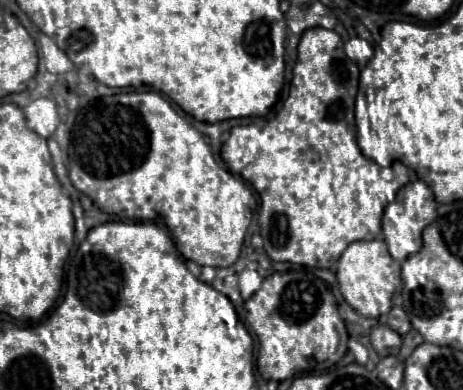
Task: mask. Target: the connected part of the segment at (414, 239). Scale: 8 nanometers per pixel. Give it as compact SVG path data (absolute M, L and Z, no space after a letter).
M422 180L408 182L406 186L402 186L396 194L396 200L388 204L382 217L382 234L392 258L404 262L408 256L416 254L422 246L422 230L434 220L436 220L436 200L432 190Z

